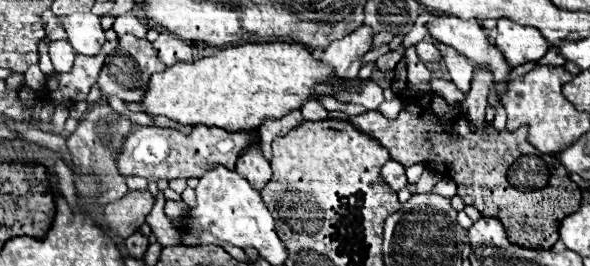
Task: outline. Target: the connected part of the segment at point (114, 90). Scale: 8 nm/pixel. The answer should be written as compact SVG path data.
M130 34L122 36L118 40L118 48L112 50L108 56L106 56L106 64L100 72L100 78L98 78L98 84L100 84L100 90L102 90L102 96L118 96L120 100L124 102L140 102L142 100L142 94L146 92L146 86L148 86L148 80L154 72L162 72L166 70L166 66L160 62L160 58L156 56L152 44L144 38L144 40L138 40Z

